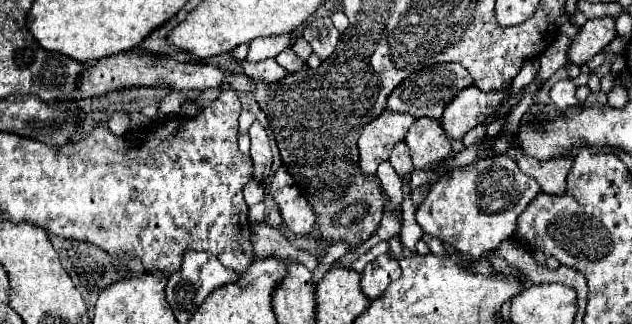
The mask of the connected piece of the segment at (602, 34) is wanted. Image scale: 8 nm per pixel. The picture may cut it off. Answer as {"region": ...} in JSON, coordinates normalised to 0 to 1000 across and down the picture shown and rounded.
{"region":[[[956,49],[930,62],[915,111],[905,123],[905,142],[899,154],[899,179],[921,204],[927,198],[940,167],[946,167],[956,142],[962,142],[975,117],[975,56]]]}

